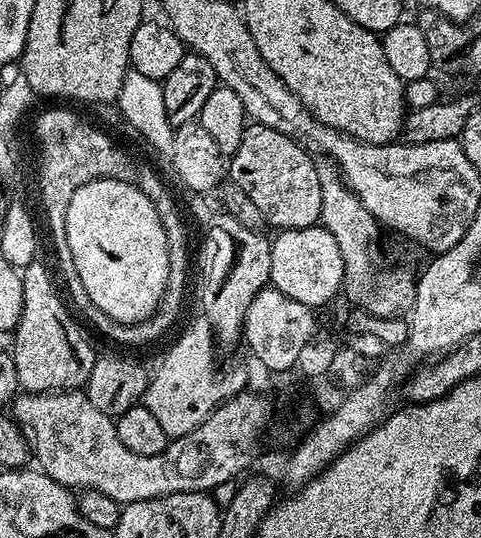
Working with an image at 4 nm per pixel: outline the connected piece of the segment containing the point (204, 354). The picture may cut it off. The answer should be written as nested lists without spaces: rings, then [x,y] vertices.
[[[203,316],[197,318],[196,322],[191,322],[184,328],[183,335],[168,348],[167,355],[159,362],[159,367],[148,377],[147,391],[143,393],[142,405],[147,406],[149,412],[153,412],[153,417],[161,424],[161,428],[165,428],[168,439],[180,438],[193,432],[193,428],[200,426],[222,402],[244,393],[245,390],[241,371],[227,370],[224,374],[219,374],[219,366],[215,363],[217,339],[211,333],[207,319]]]

